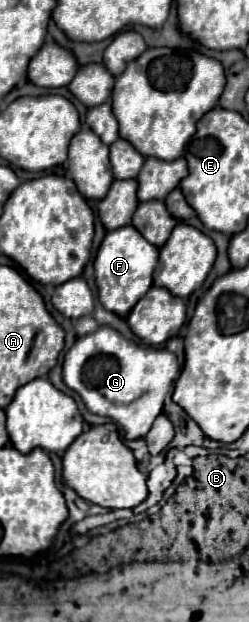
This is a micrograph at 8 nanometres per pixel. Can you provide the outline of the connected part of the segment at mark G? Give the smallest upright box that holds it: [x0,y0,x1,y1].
[62,326,180,440]

